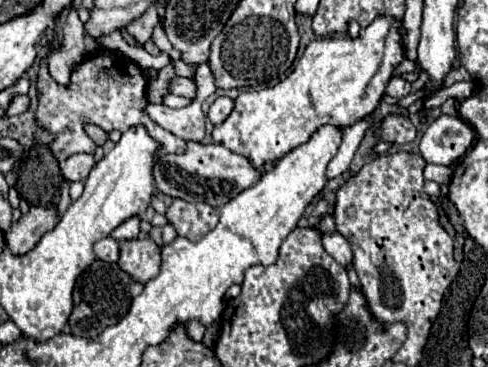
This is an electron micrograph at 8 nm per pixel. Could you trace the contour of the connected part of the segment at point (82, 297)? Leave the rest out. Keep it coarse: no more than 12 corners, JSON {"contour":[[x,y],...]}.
{"contour":[[95,260],[73,288],[71,334],[97,338],[131,304],[131,278]]}

